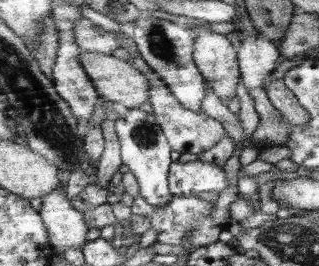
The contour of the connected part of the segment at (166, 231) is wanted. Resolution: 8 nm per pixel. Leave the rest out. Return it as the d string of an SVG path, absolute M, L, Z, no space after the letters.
M139 194L134 198L134 202L130 208L135 215L146 215L151 218L151 228L161 231L157 234L156 241L158 243L181 246L185 234L188 233L191 236L193 249L197 249L216 243L219 240L219 233L223 229L228 228L227 222L217 225L213 221L211 212L213 211L214 203L207 202L198 196L179 197L174 195L169 203L161 207L153 207Z

